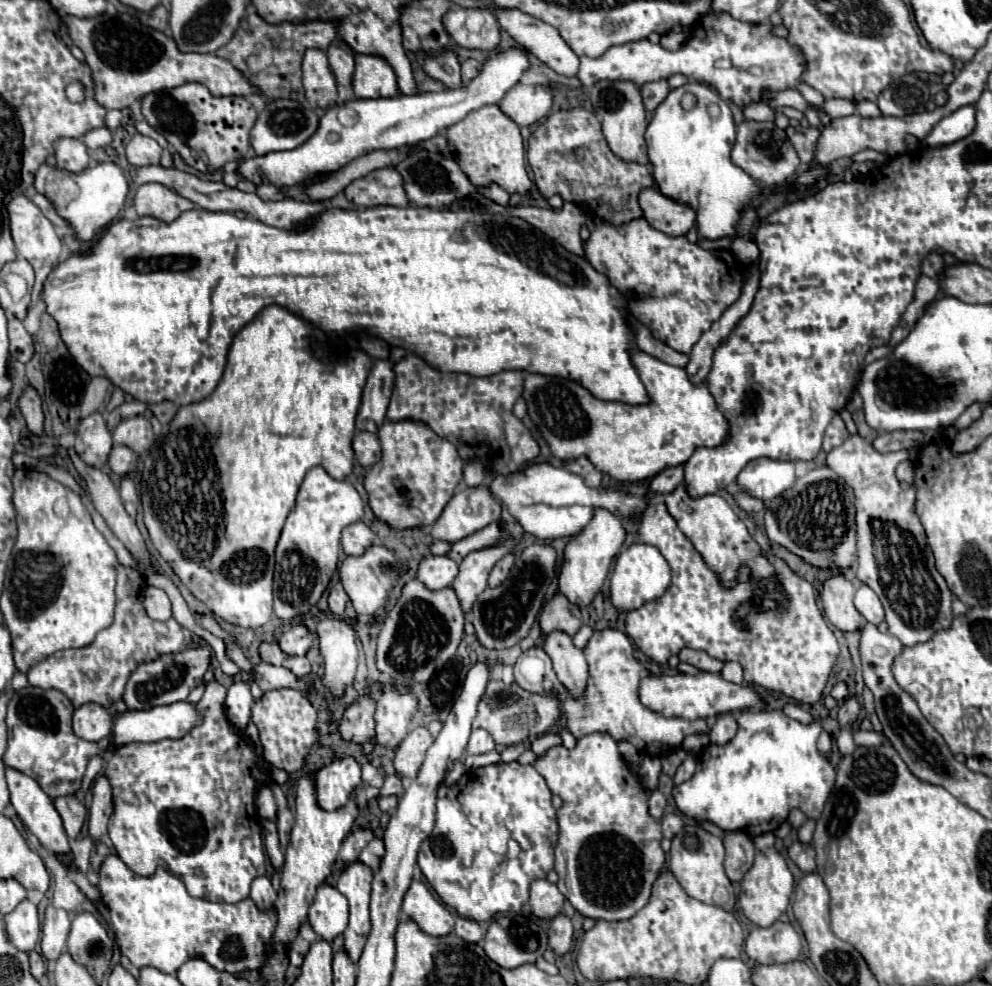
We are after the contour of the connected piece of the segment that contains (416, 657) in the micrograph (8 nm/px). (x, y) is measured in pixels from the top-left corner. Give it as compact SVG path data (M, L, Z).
M412 579L404 585L398 603L388 611L384 627L378 635L376 665L396 683L422 683L442 667L458 649L464 635L466 615L452 587L428 591L424 583Z

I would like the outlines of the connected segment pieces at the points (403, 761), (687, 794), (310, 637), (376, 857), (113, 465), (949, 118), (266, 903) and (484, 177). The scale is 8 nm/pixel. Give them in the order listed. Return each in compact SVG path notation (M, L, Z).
M416 727L412 729L406 739L400 743L400 747L396 749L396 757L394 757L394 769L404 777L404 779L416 779L418 769L424 763L424 755L428 751L428 747L432 745L432 735L428 733L426 727Z
M742 711L738 715L738 733L726 745L708 745L696 755L696 771L690 781L674 787L674 799L682 815L700 823L710 821L722 831L744 831L752 837L776 831L786 821L790 809L800 809L806 817L818 819L828 793L834 785L834 767L830 759L822 757L816 749L816 741L822 727L818 721L802 725L796 719L786 717L782 711Z
M296 625L286 629L278 637L278 645L286 655L306 655L306 651L314 645L316 635L308 631L304 625Z
M372 839L372 841L364 847L364 851L360 853L358 861L364 863L366 867L370 867L370 869L376 869L376 867L380 865L382 855L384 855L384 843L382 843L382 839Z
M114 445L108 457L108 467L112 473L116 473L118 477L128 477L136 471L136 463L138 463L138 455L124 447L124 445Z
M968 105L968 107L960 107L960 111L946 115L930 131L924 143L930 147L944 147L968 137L972 131L974 131L974 105Z
M256 877L252 881L252 893L250 893L250 899L258 905L260 911L270 911L272 903L276 901L276 891L270 883L268 877Z
M484 105L468 113L460 123L448 129L446 137L456 147L458 165L474 185L486 185L494 181L510 195L528 193L532 189L532 181L524 163L524 141L520 127L498 105Z

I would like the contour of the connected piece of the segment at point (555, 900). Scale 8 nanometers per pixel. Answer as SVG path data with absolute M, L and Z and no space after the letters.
M538 879L530 885L530 905L536 917L552 919L562 913L564 895L558 891L554 883L548 883L546 879Z

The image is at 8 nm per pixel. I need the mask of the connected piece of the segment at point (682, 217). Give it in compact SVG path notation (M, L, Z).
M656 187L640 193L640 209L644 219L666 235L686 235L694 227L694 211L682 203L664 197Z

